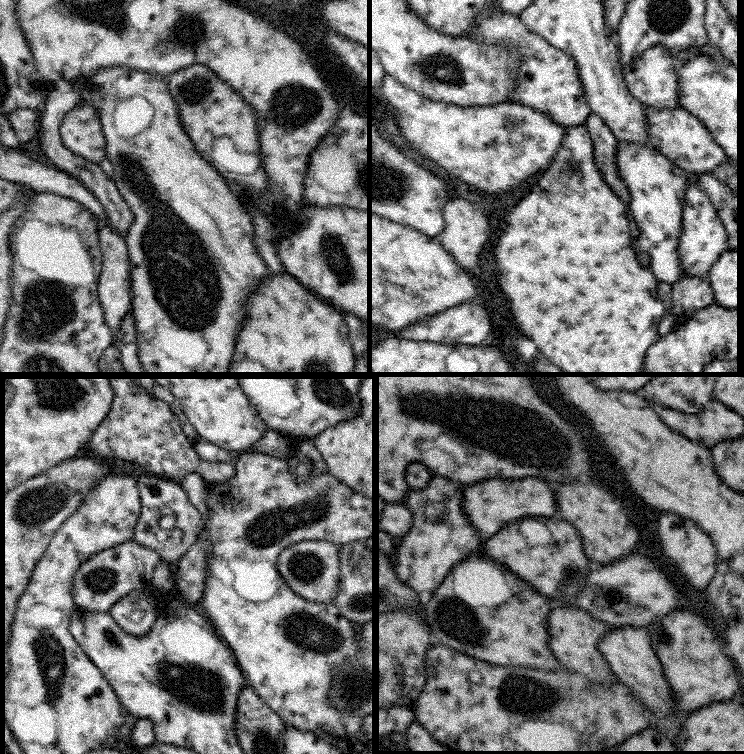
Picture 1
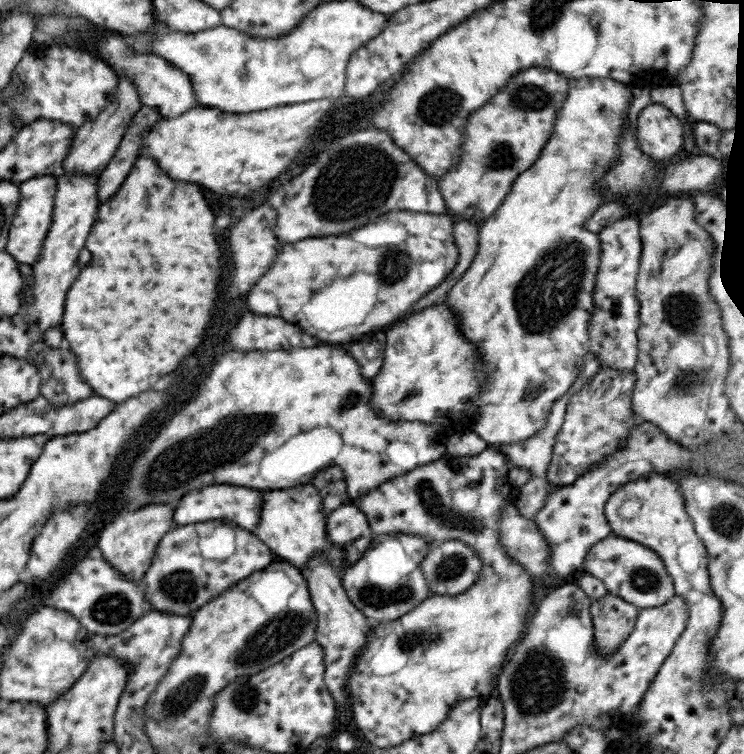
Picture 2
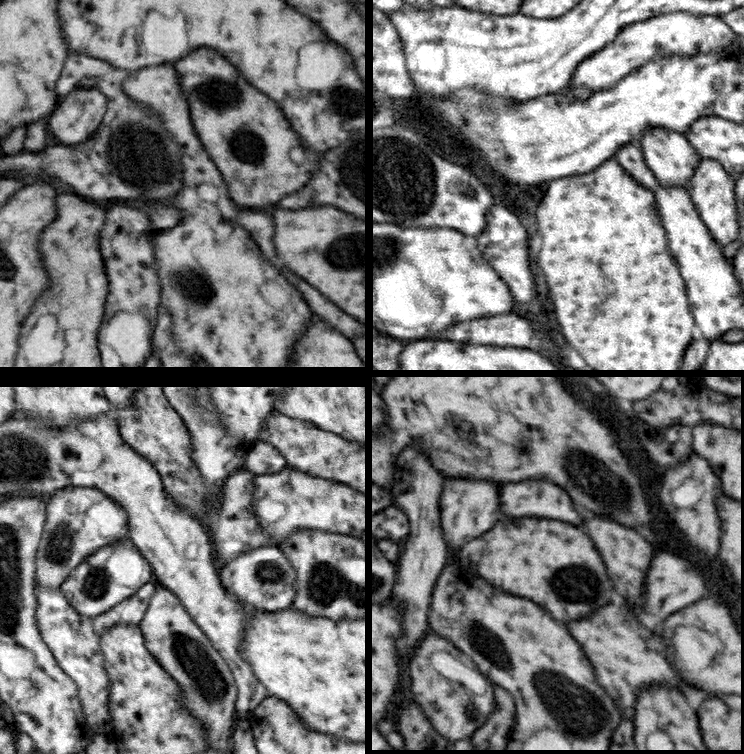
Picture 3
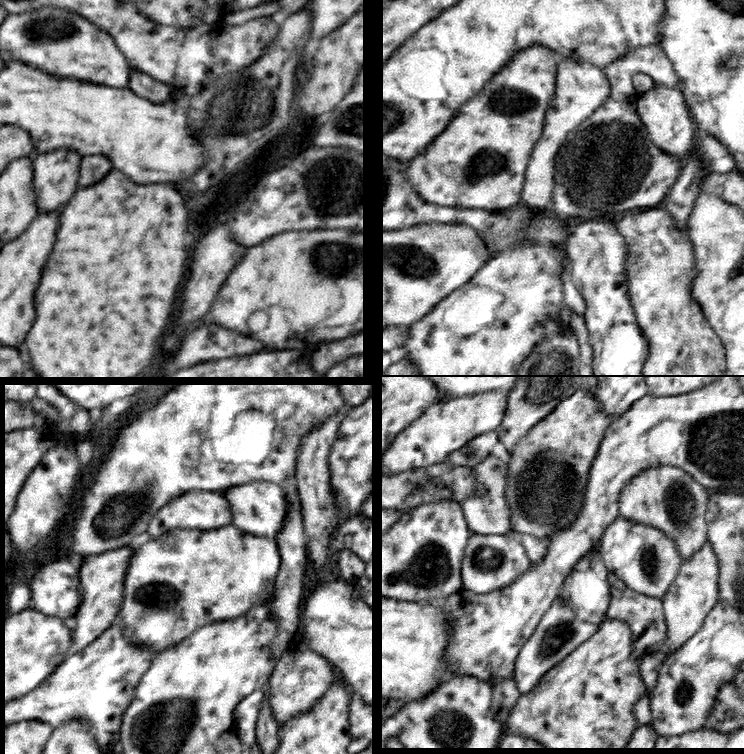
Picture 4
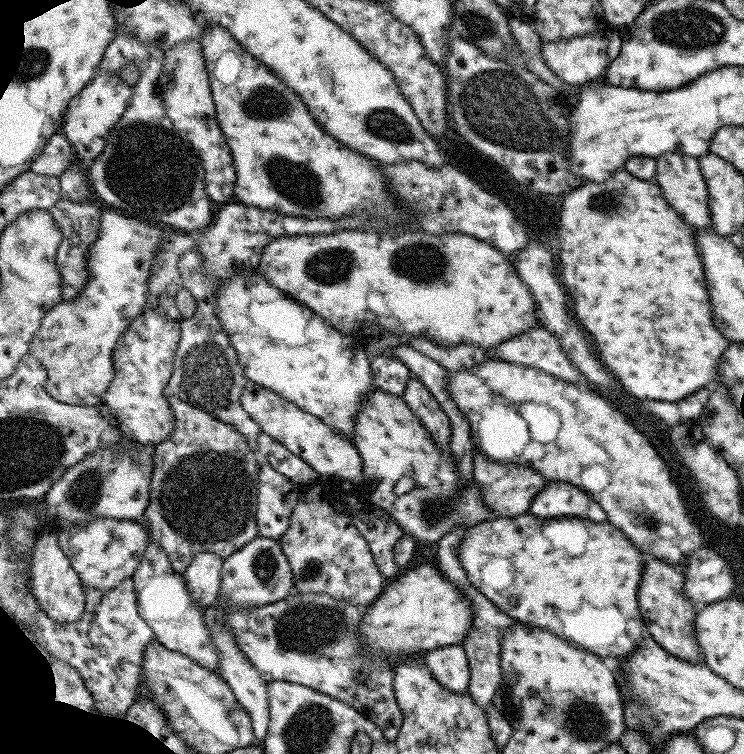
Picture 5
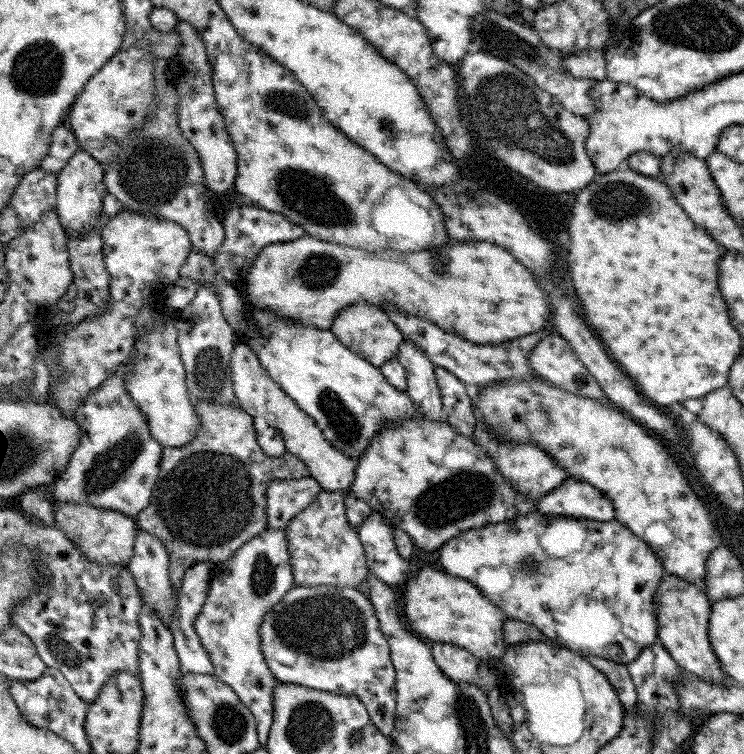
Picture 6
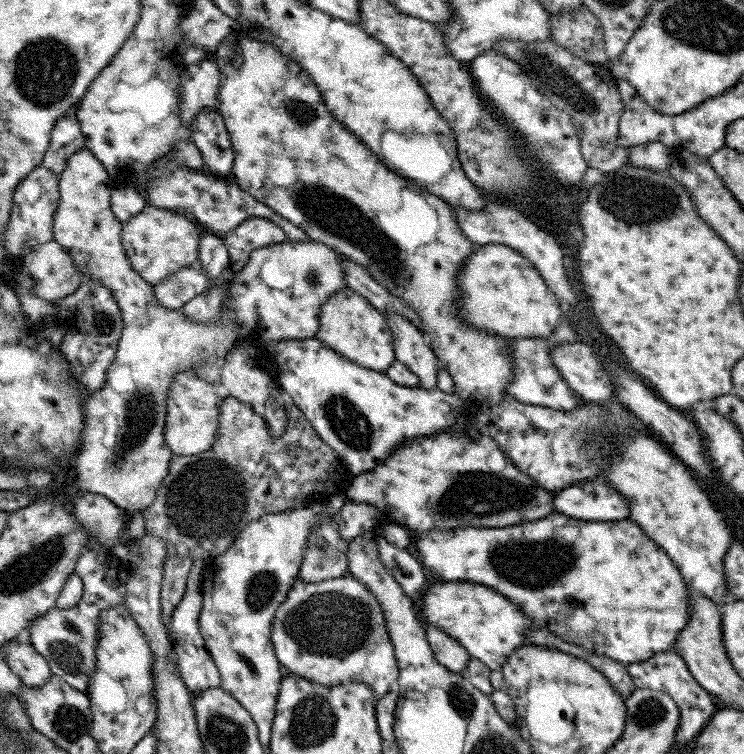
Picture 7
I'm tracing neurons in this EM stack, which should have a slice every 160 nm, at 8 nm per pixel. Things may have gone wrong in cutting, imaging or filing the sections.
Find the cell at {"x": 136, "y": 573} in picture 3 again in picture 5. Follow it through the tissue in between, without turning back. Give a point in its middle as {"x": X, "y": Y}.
{"x": 106, "y": 552}

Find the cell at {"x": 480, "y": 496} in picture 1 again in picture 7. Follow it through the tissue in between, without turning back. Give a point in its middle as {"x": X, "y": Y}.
{"x": 589, "y": 501}

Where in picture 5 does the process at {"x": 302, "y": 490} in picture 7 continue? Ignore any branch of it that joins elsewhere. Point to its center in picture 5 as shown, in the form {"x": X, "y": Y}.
{"x": 205, "y": 491}

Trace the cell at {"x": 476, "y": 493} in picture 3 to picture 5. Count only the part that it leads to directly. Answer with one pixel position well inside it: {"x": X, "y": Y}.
{"x": 508, "y": 490}

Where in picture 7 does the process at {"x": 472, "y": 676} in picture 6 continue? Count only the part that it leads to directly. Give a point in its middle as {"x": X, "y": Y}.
{"x": 451, "y": 654}

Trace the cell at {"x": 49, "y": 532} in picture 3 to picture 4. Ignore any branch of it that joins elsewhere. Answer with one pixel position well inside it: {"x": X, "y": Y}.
{"x": 662, "y": 498}

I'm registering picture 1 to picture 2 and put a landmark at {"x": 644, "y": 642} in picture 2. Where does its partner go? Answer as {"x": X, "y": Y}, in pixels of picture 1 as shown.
{"x": 103, "y": 644}

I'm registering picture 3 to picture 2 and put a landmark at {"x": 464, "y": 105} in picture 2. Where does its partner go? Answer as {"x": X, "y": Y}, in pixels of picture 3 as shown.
{"x": 271, "y": 95}

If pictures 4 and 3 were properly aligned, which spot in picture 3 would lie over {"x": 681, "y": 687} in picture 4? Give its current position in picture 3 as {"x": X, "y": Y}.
{"x": 65, "y": 702}

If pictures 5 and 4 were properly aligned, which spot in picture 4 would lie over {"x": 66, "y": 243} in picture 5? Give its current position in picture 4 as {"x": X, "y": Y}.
{"x": 687, "y": 240}

